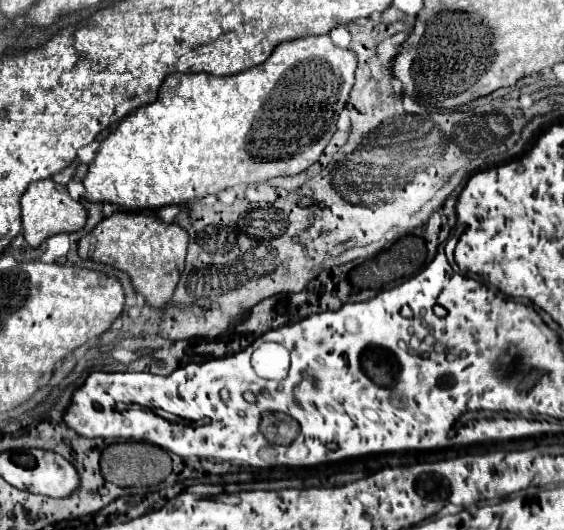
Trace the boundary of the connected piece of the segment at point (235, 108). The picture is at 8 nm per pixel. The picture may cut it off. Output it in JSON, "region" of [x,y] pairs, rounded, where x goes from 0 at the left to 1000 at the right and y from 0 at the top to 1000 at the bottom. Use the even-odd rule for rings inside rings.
{"region":[[[567,66],[496,81],[468,119],[418,142],[298,142],[280,187],[241,206],[181,266],[149,334],[149,372],[209,383],[220,394],[284,394],[415,349],[461,345],[493,330],[528,330],[564,304],[589,262],[596,217],[613,206],[628,164],[628,134],[631,104],[596,89],[582,66]]]}

